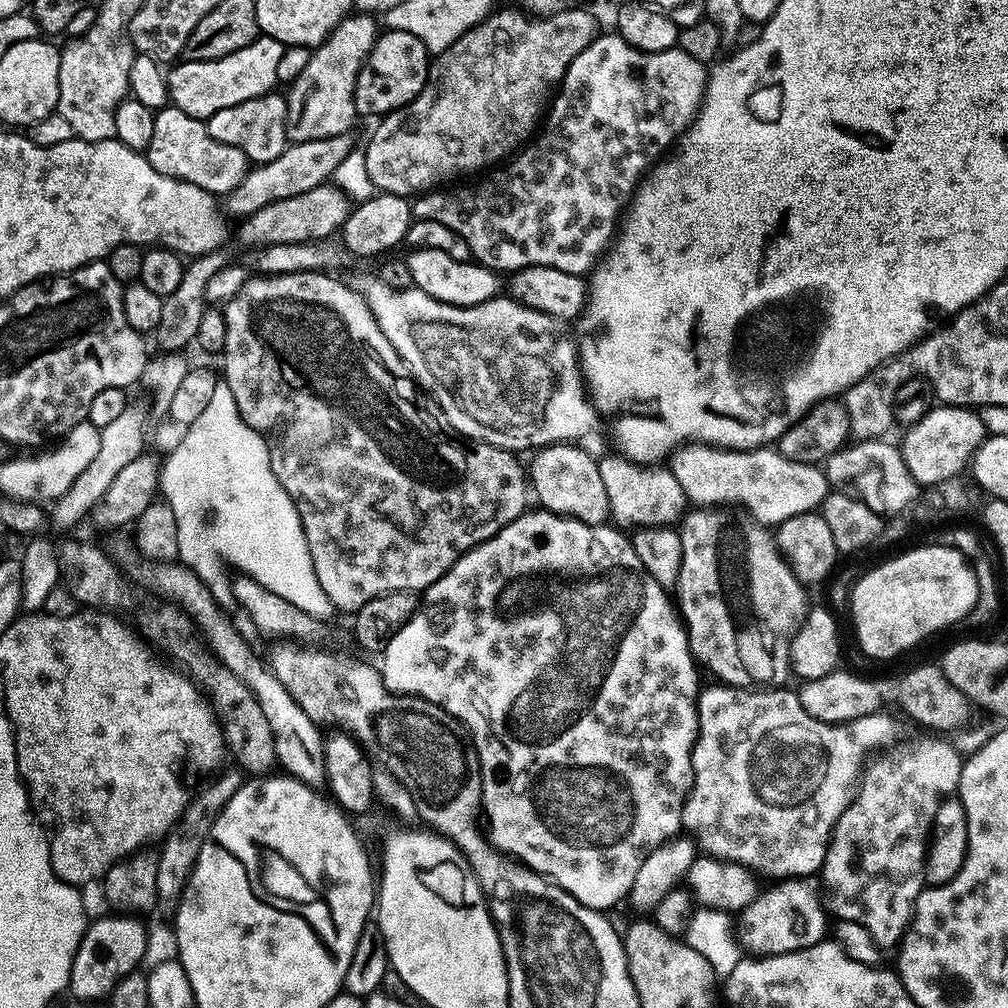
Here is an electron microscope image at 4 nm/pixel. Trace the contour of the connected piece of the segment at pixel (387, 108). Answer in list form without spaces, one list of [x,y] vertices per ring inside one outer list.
[[[384,30],[379,33],[370,50],[370,54],[364,59],[362,70],[356,75],[356,89],[354,90],[354,102],[356,111],[361,117],[383,117],[396,108],[406,106],[415,96],[424,89],[428,81],[430,71],[430,53],[422,42],[422,38],[414,38],[414,34],[402,30]]]

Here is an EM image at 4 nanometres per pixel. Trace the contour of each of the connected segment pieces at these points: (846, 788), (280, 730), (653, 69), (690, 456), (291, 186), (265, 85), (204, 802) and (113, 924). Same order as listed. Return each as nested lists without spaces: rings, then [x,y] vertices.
[[[748,686],[716,687],[720,688],[705,687],[698,697],[700,733],[697,736],[695,747],[692,748],[692,768],[696,771],[696,777],[692,780],[692,792],[688,795],[688,801],[684,803],[683,827],[692,831],[691,839],[698,845],[701,853],[717,860],[729,860],[735,864],[741,864],[742,867],[749,868],[753,874],[759,874],[761,877],[763,877],[762,875],[772,876],[768,878],[815,877],[823,869],[824,859],[828,853],[828,841],[832,838],[832,828],[852,802],[854,789],[861,779],[862,769],[866,764],[864,755],[875,744],[884,744],[891,738],[896,730],[895,722],[890,717],[884,716],[883,711],[879,711],[869,716],[860,716],[856,720],[849,720],[845,724],[827,724],[806,714],[806,710],[802,710],[802,702],[795,691],[753,690]]]
[[[132,538],[114,541],[110,552],[117,565],[131,579],[133,576],[138,583],[145,584],[161,601],[177,605],[180,611],[184,612],[202,633],[212,655],[222,661],[239,680],[243,680],[247,688],[254,694],[254,698],[258,698],[258,706],[262,706],[262,714],[266,714],[266,722],[270,722],[270,730],[276,739],[276,758],[279,767],[287,775],[304,784],[320,786],[321,783],[323,785],[326,780],[325,737],[320,736],[321,729],[313,720],[306,718],[302,706],[298,706],[298,702],[294,702],[294,698],[290,698],[286,686],[282,686],[282,682],[278,682],[271,667],[265,661],[263,664],[256,657],[256,652],[248,645],[247,638],[236,629],[235,622],[228,617],[231,615],[221,608],[220,603],[213,598],[196,571],[183,562],[161,562],[145,558],[137,547],[135,539]]]
[[[619,34],[611,35],[597,35],[596,39],[590,42],[590,46],[586,46],[586,50],[582,50],[582,54],[578,54],[578,58],[574,58],[574,62],[570,62],[564,80],[551,101],[550,111],[547,113],[546,123],[543,125],[543,128],[545,127],[544,133],[542,133],[542,128],[539,135],[523,151],[513,155],[503,166],[476,178],[481,178],[481,180],[476,180],[473,184],[457,183],[455,186],[444,186],[439,190],[429,190],[417,195],[411,201],[413,217],[418,220],[442,222],[444,226],[450,226],[450,230],[454,230],[454,234],[458,234],[466,242],[466,246],[470,246],[472,260],[477,264],[484,265],[485,268],[491,268],[497,274],[503,274],[503,272],[511,274],[517,272],[519,268],[529,268],[534,265],[566,270],[566,274],[574,274],[575,276],[591,273],[594,265],[611,245],[618,231],[618,221],[621,219],[626,205],[631,201],[637,184],[645,175],[650,161],[653,158],[663,157],[684,135],[685,130],[695,120],[696,113],[700,111],[700,103],[704,100],[704,90],[708,86],[709,69],[706,67],[705,61],[694,58],[688,52],[682,51],[679,46],[661,52],[644,52],[640,48],[630,46]]]
[[[685,444],[672,453],[670,471],[674,474],[674,478],[678,478],[682,490],[693,505],[732,506],[728,504],[741,504],[742,507],[752,511],[749,512],[751,519],[765,526],[778,526],[783,520],[789,520],[798,514],[817,511],[830,491],[828,477],[823,467],[790,462],[790,458],[782,458],[779,450],[772,446],[729,450],[710,444]]]
[[[347,131],[331,138],[314,139],[311,142],[298,144],[291,143],[278,158],[249,169],[242,178],[242,182],[238,182],[235,190],[227,193],[226,200],[229,206],[238,212],[240,217],[247,218],[267,204],[292,198],[294,195],[312,190],[319,184],[329,183],[338,166],[342,164],[342,159],[355,151],[356,144],[351,136],[352,134]]]
[[[263,34],[256,37],[250,46],[242,46],[242,50],[234,50],[234,54],[226,54],[217,60],[186,60],[181,59],[173,72],[167,73],[168,95],[171,103],[178,110],[190,114],[194,118],[207,122],[218,110],[226,106],[238,106],[238,102],[246,102],[250,98],[269,95],[272,87],[278,84],[278,62],[282,58],[285,45],[278,43],[274,38]]]
[[[236,771],[237,773],[226,772],[217,775],[211,781],[213,784],[208,789],[205,787],[193,799],[192,803],[188,805],[188,809],[180,815],[179,822],[173,826],[172,831],[162,841],[164,849],[159,849],[158,852],[160,861],[158,862],[158,890],[156,891],[156,899],[161,905],[175,905],[183,896],[184,889],[188,886],[188,879],[191,878],[192,871],[196,869],[204,841],[208,839],[210,834],[210,826],[218,818],[218,814],[222,814],[226,802],[230,802],[230,798],[234,798],[234,794],[240,789],[241,773],[239,771]]]
[[[111,914],[101,920],[93,919],[74,954],[68,988],[80,1000],[100,1000],[112,995],[114,986],[126,974],[141,967],[146,950],[147,930],[143,923],[128,914]]]

